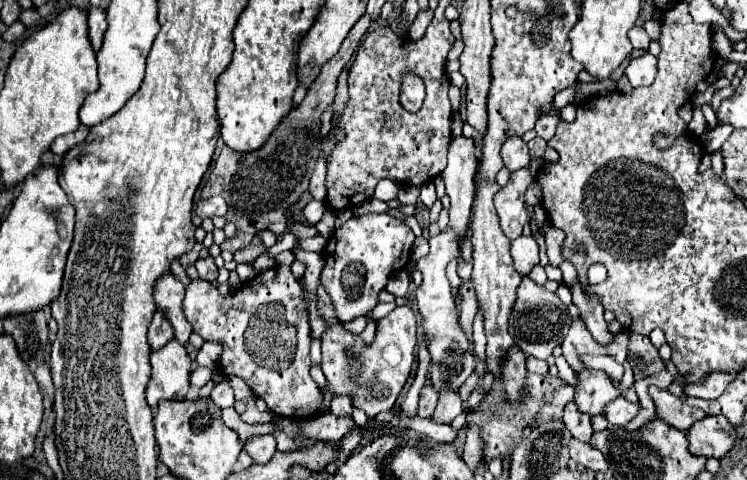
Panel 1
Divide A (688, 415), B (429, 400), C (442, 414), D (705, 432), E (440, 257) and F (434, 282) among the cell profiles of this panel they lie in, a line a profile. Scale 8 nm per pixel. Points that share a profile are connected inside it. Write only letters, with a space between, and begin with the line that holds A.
A
B
C
D
E F

